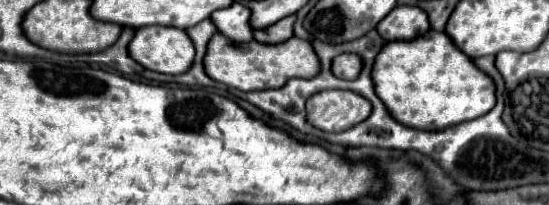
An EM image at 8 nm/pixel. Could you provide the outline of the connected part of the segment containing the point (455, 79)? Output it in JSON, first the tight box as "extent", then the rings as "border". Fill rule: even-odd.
{"extent":[373,31,495,131],"border":[[[429,31],[413,41],[391,41],[373,65],[375,93],[387,111],[413,129],[437,131],[477,119],[495,107],[495,81],[483,73],[469,55],[463,55],[447,33]]]}

